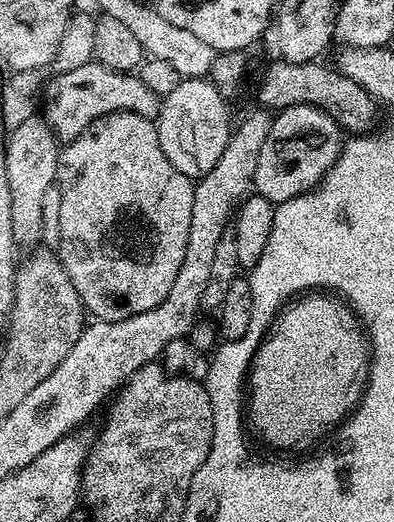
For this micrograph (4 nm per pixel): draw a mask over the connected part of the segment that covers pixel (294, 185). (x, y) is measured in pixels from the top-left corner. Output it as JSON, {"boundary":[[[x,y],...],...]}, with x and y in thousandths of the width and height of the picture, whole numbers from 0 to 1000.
{"boundary":[[[779,199],[716,207],[695,224],[670,280],[660,282],[642,347],[652,374],[680,379],[703,395],[787,368],[807,358],[840,318],[858,308],[871,274],[871,247],[827,215]]]}

